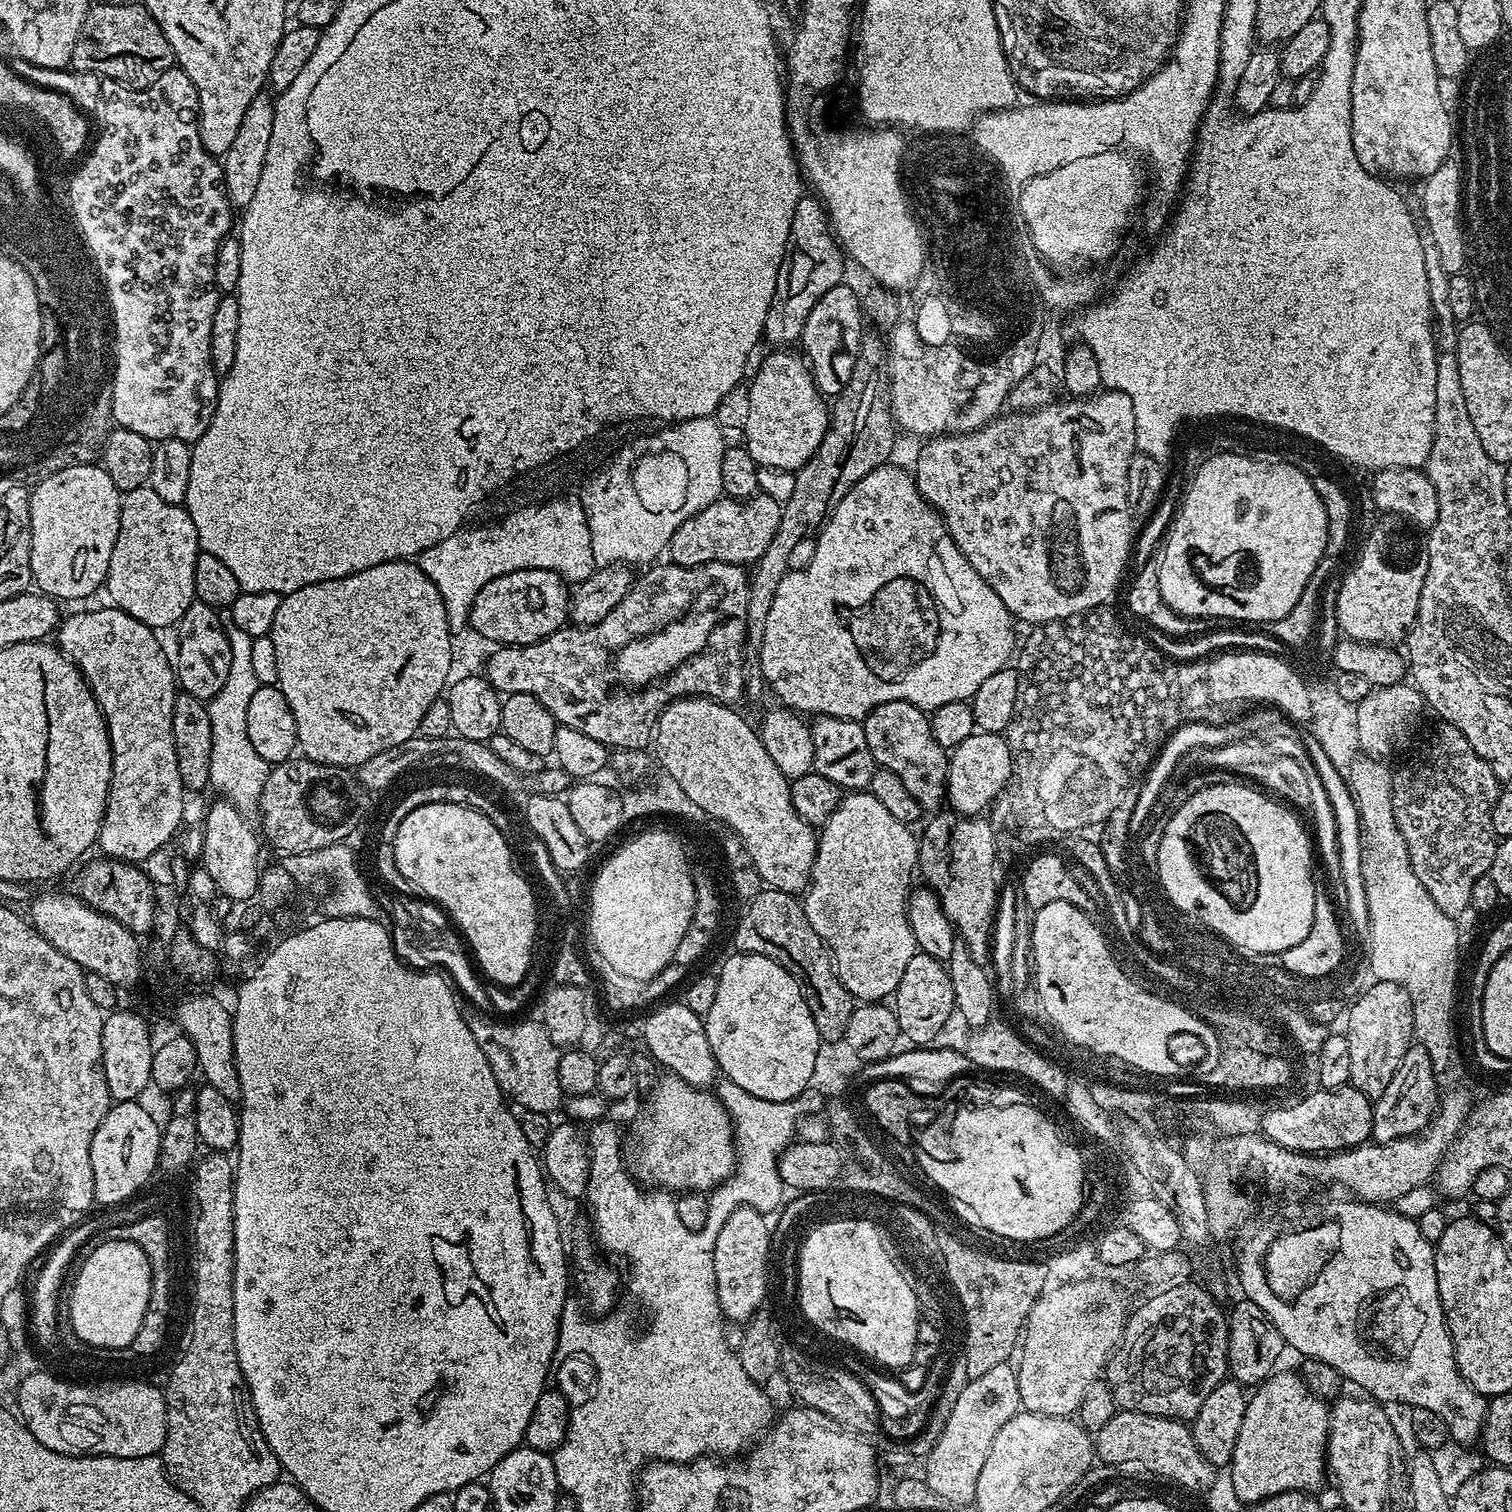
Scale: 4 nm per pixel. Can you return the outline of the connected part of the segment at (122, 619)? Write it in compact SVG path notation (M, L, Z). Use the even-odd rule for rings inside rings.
M115 606L96 608L93 612L76 612L61 619L54 640L61 652L80 669L100 704L108 724L108 737L112 747L112 777L108 791L108 805L102 818L98 848L109 860L139 865L159 847L166 845L180 831L184 820L186 789L182 774L178 774L178 754L174 754L172 711L178 691L173 661L164 653L155 631L147 628L138 618L130 618Z

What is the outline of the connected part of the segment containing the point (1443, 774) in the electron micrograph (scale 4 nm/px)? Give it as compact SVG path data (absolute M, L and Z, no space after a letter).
M1443 722L1437 725L1417 750L1416 757L1405 768L1398 769L1396 777L1391 777L1392 805L1396 825L1404 835L1418 882L1422 882L1426 894L1434 898L1442 914L1460 918L1464 911L1472 908L1474 882L1492 871L1498 843L1492 825L1492 804L1500 796L1502 784L1491 766L1474 752L1474 747L1470 746L1466 735L1458 727Z

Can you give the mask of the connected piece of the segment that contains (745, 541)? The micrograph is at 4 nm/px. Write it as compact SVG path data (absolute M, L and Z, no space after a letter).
M755 494L748 499L718 499L706 506L706 510L698 510L698 514L686 518L686 522L674 530L666 549L667 555L671 563L687 568L706 562L755 565L778 530L781 507L774 498L763 494Z

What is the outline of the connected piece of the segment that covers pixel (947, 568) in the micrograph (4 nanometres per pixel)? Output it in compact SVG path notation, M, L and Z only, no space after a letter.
M889 462L870 470L862 482L854 485L838 502L832 511L832 517L824 523L815 537L814 558L802 570L789 570L774 594L774 603L770 606L770 615L766 618L766 634L762 634L760 647L760 669L764 675L765 685L777 696L779 703L794 712L809 714L813 717L833 716L839 720L863 721L878 706L886 702L910 702L915 708L931 710L946 706L946 702L955 700L971 701L972 696L998 670L1009 667L1008 660L1018 648L1016 632L1012 629L1014 617L1008 608L994 594L994 590L980 577L978 570L970 566L966 554L954 542L944 525L944 518L925 500L918 490L916 477L911 471L899 468L896 462Z

